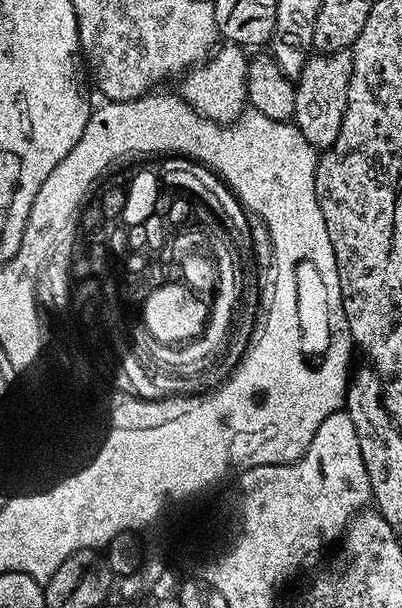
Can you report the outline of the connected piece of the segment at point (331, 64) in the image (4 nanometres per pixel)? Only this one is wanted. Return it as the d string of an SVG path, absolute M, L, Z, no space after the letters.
M343 49L339 53L319 53L308 56L303 64L295 86L295 115L293 123L309 139L316 151L330 149L341 131L341 119L345 115L349 79L351 78L351 51Z

